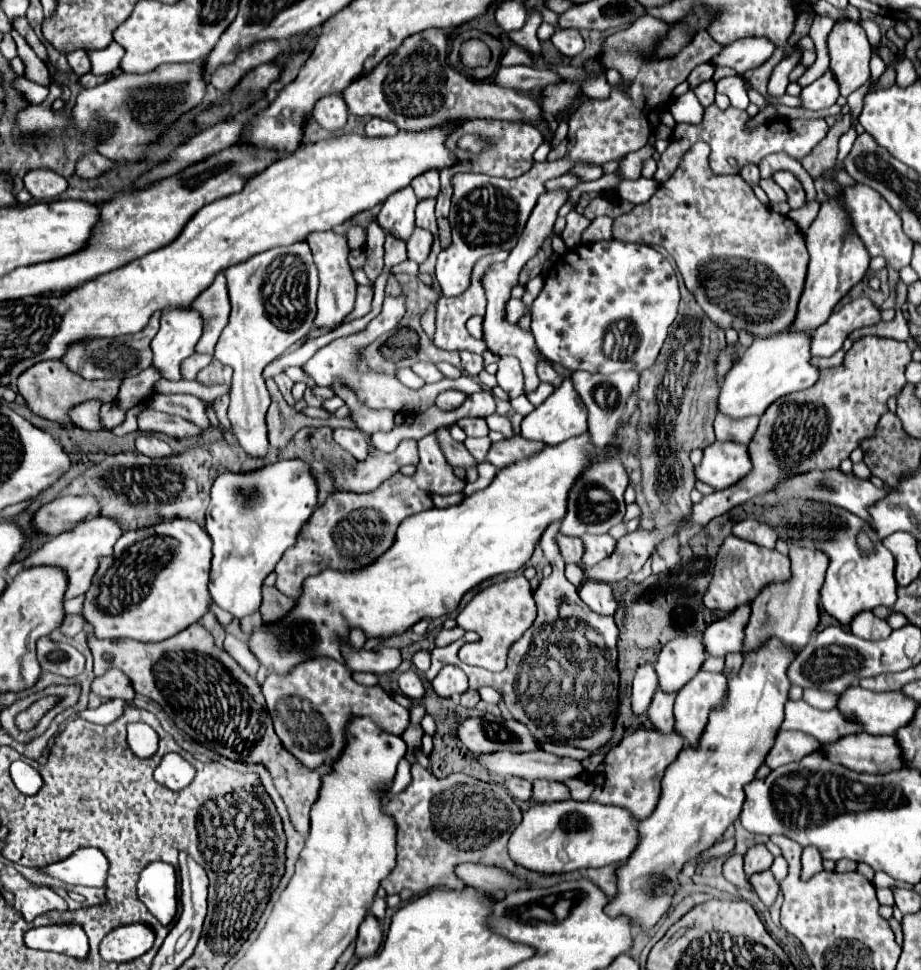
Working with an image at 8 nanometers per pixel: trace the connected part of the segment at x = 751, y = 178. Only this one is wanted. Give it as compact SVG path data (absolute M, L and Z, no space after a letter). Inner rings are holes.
M756 165L745 166L740 175L750 186L758 184L760 181L759 167Z

